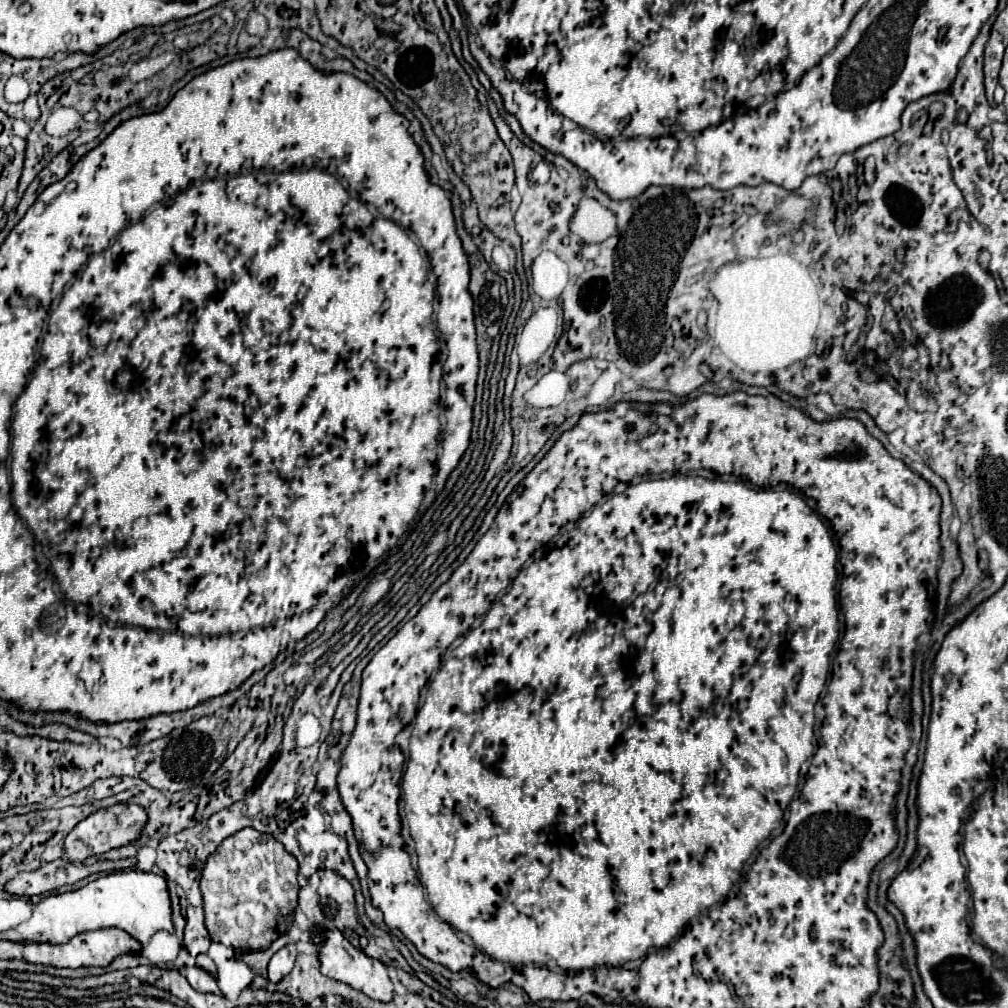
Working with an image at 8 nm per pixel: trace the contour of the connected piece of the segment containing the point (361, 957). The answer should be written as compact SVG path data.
M334 929L334 931L326 931L326 933L320 933L314 937L316 943L322 941L322 947L318 949L318 957L320 957L320 963L322 963L322 973L330 979L336 979L340 983L346 983L362 993L366 993L368 997L376 999L376 1001L382 1001L382 1003L388 1003L392 1001L394 997L394 985L388 977L388 971L386 971L386 965L378 959L372 959L368 955L364 955L360 949L354 949L346 939L344 935Z

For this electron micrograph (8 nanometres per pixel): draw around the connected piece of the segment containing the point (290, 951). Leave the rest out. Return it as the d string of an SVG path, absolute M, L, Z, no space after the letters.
M294 943L276 951L268 963L268 981L270 983L282 981L282 977L286 977L286 973L290 973L290 969L294 967L294 959L296 959L296 945Z

